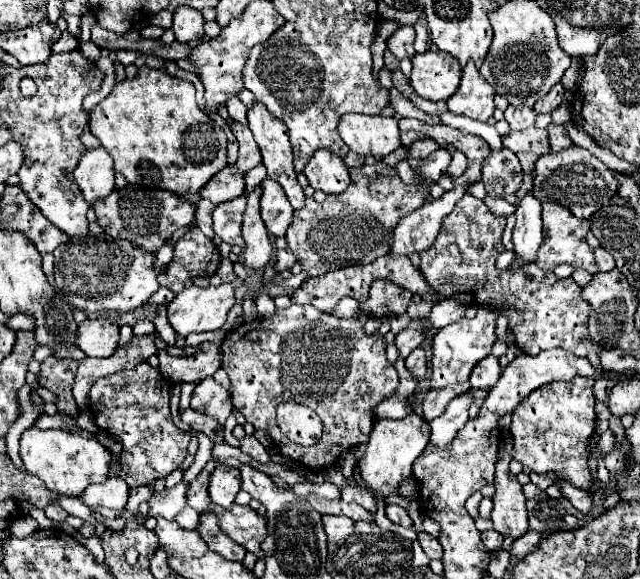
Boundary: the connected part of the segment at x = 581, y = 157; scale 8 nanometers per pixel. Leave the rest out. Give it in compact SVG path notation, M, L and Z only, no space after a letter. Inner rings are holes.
M571 145L567 149L561 149L557 153L549 153L537 159L535 163L535 197L541 203L553 201L563 207L567 207L575 217L589 219L595 211L599 211L603 205L611 201L617 189L615 171L607 169L597 157L593 157L587 149L579 145Z

